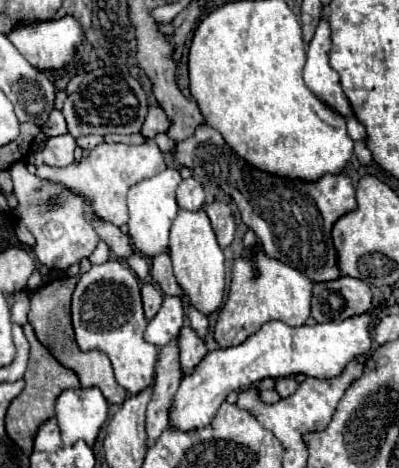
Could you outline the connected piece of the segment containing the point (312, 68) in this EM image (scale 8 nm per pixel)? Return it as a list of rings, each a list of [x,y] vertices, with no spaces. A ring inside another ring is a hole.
[[[321,19],[311,43],[307,45],[307,63],[305,63],[303,79],[307,87],[317,97],[321,97],[329,107],[339,111],[343,117],[349,117],[351,105],[341,89],[337,71],[333,71],[329,65],[329,49],[331,49],[329,21]]]

